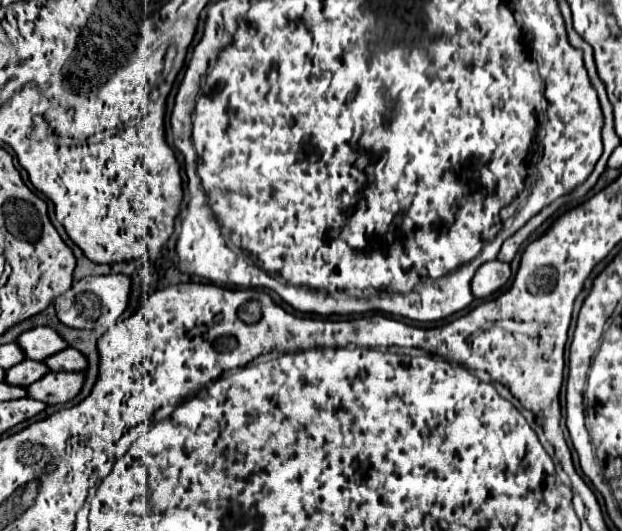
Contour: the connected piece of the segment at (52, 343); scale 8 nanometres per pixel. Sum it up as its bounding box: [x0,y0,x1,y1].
[16,327,68,361]

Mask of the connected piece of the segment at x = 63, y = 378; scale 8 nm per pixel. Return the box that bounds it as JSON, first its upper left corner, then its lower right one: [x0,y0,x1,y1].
[26,373,84,405]

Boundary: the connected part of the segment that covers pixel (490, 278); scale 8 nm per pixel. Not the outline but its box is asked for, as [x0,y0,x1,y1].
[472,259,512,299]

